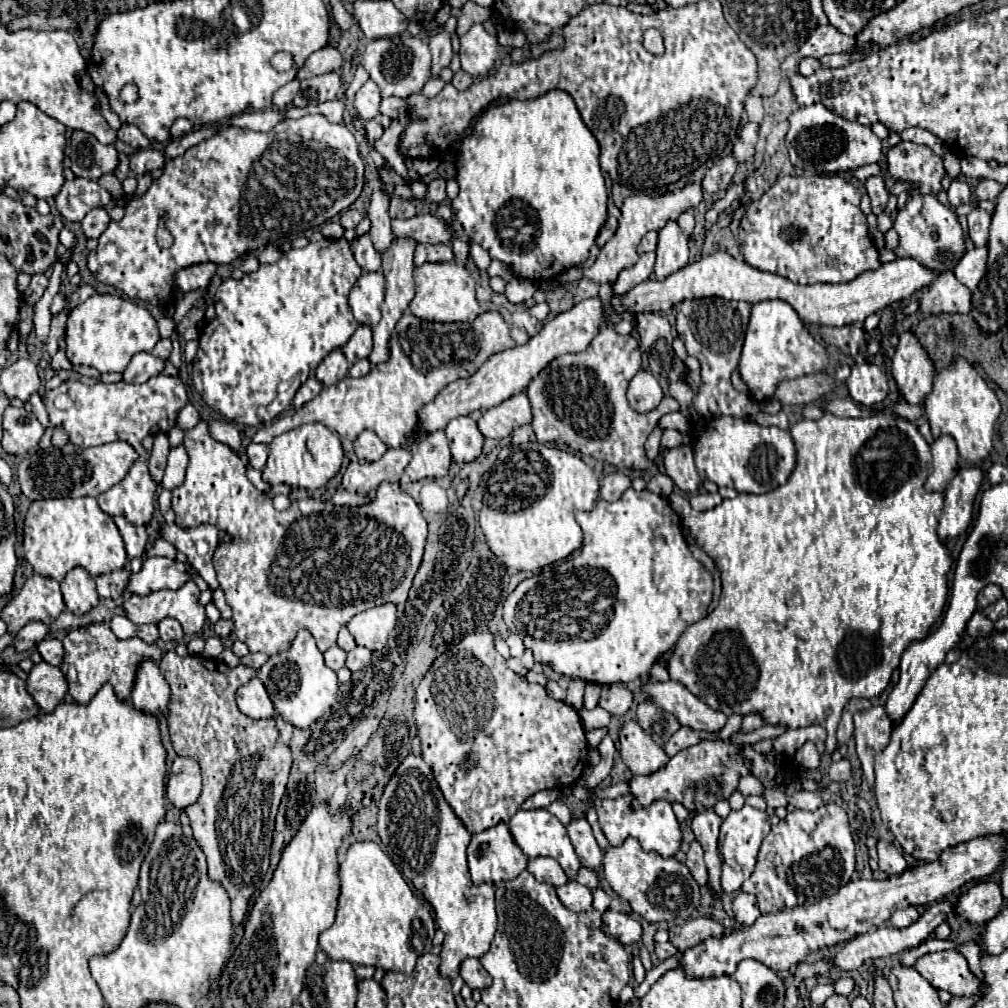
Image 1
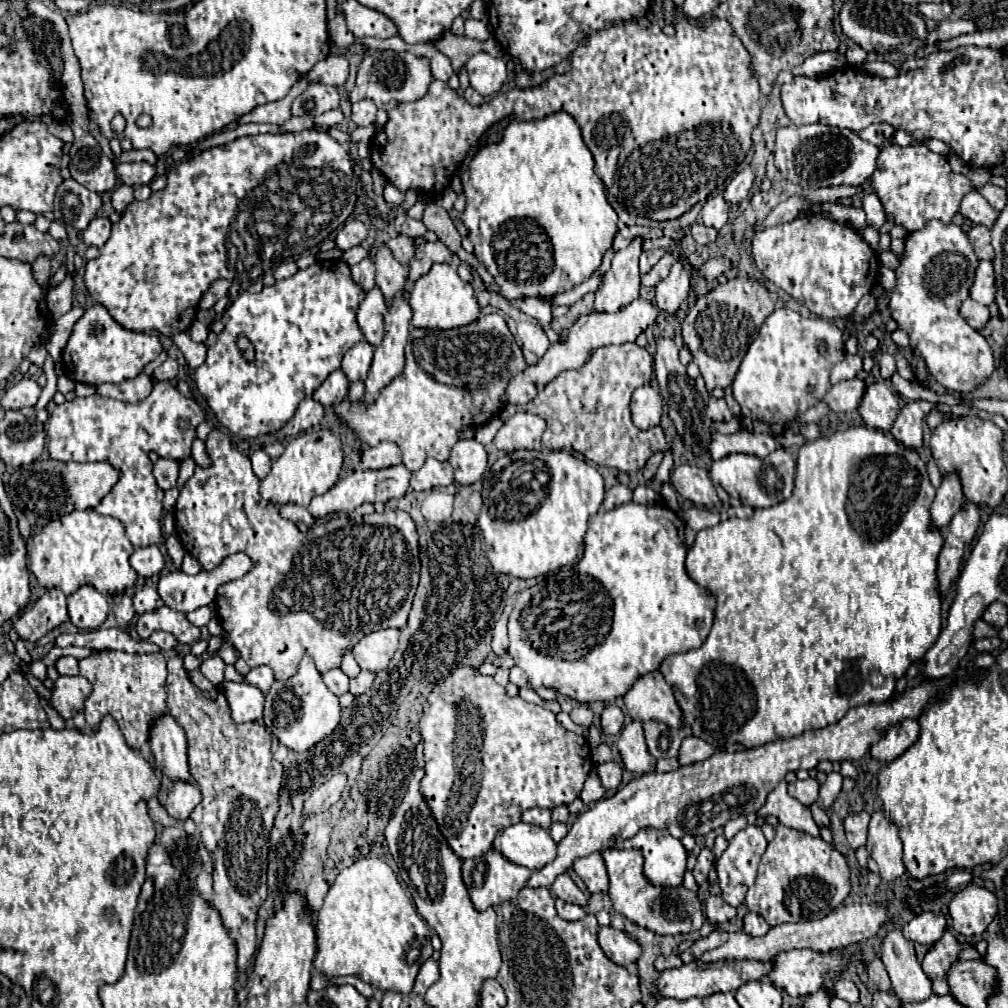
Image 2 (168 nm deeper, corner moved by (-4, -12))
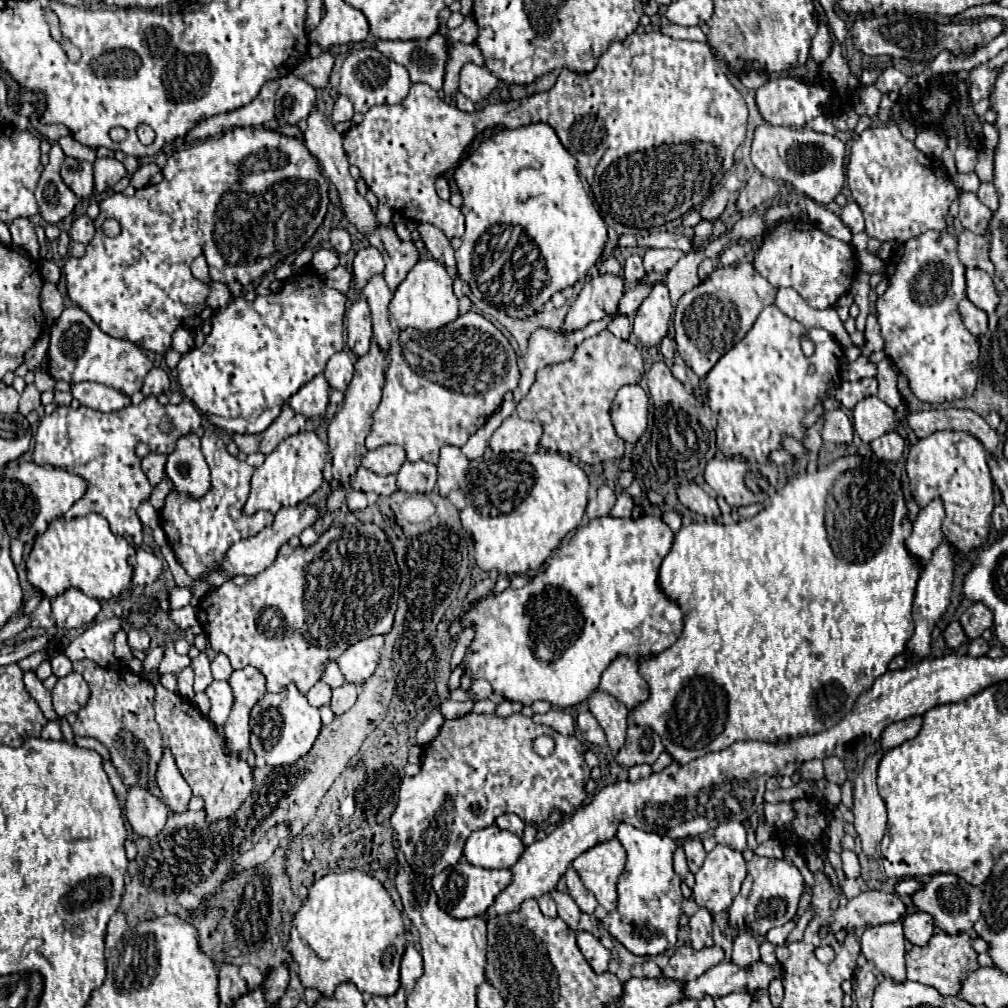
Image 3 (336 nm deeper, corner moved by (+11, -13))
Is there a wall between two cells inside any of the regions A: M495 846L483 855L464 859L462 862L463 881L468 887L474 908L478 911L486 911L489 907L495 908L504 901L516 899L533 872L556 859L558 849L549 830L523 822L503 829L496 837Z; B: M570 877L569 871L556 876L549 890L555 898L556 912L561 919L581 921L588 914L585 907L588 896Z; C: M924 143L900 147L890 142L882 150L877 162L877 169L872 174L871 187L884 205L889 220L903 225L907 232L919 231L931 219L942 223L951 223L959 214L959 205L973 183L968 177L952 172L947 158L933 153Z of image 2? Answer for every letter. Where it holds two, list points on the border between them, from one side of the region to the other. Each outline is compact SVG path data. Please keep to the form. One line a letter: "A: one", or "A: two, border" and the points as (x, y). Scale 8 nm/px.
A: two, border (495, 847), (510, 861), (533, 871)
B: two, border (555, 898), (561, 898), (584, 906)
C: one

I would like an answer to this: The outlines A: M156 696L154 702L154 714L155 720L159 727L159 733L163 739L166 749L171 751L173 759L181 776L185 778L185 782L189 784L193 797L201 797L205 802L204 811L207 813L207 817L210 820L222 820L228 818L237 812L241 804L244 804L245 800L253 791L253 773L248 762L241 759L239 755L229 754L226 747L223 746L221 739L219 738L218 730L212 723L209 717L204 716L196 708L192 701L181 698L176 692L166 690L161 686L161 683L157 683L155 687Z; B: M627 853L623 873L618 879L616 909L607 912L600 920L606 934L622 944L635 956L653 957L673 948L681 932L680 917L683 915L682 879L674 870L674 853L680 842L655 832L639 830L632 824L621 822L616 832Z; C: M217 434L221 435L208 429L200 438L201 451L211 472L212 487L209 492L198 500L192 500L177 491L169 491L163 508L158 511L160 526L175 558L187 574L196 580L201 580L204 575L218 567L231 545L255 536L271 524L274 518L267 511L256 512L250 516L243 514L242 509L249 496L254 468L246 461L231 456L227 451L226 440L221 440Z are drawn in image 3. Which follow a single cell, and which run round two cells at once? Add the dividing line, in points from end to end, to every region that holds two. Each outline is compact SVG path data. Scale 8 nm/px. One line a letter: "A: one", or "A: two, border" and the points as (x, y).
A: one
B: one
C: one

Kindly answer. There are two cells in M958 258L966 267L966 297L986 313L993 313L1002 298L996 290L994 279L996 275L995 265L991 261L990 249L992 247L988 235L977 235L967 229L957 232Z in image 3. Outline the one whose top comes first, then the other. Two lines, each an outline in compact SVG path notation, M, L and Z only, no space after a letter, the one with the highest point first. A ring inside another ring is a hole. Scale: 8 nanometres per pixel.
M967 229L957 232L958 258L968 268L979 268L995 277L996 269L990 257L992 247L988 235L977 235Z
M979 268L966 269L966 297L986 313L993 313L1002 301L994 279Z

